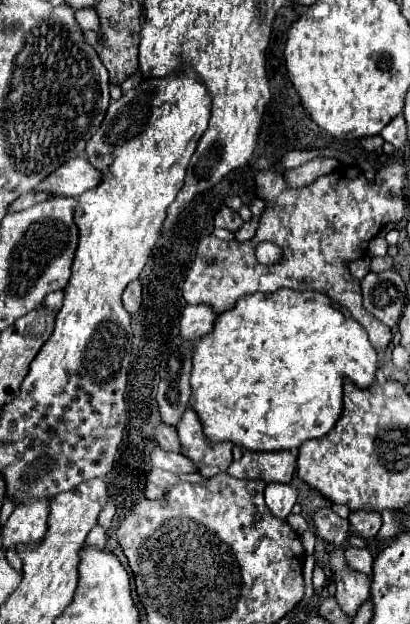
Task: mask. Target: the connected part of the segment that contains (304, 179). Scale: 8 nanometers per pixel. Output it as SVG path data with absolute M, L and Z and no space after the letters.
M316 157L296 169L288 169L284 171L284 181L288 187L306 187L310 183L314 183L318 177L322 175L328 175L332 173L336 167L340 165L338 159L332 159L332 157Z

